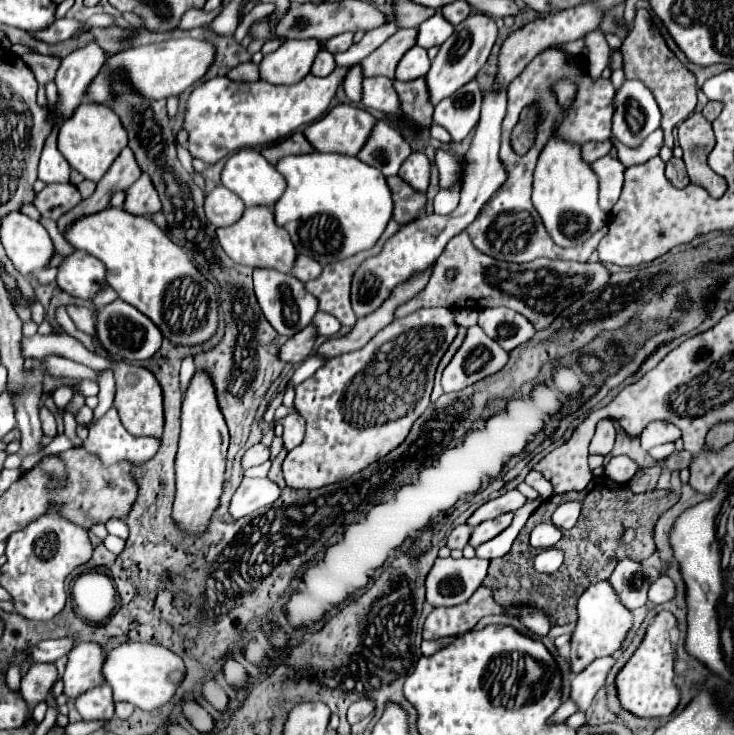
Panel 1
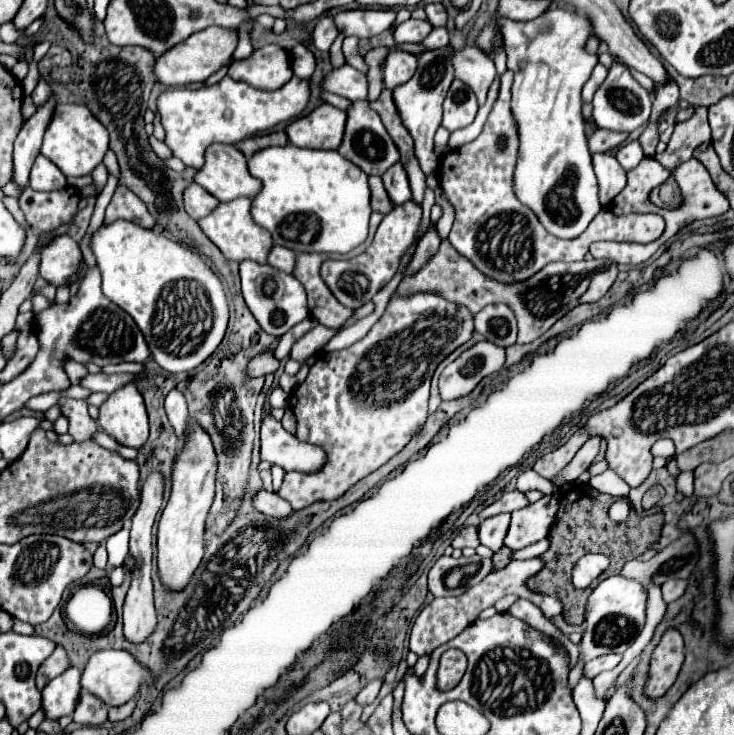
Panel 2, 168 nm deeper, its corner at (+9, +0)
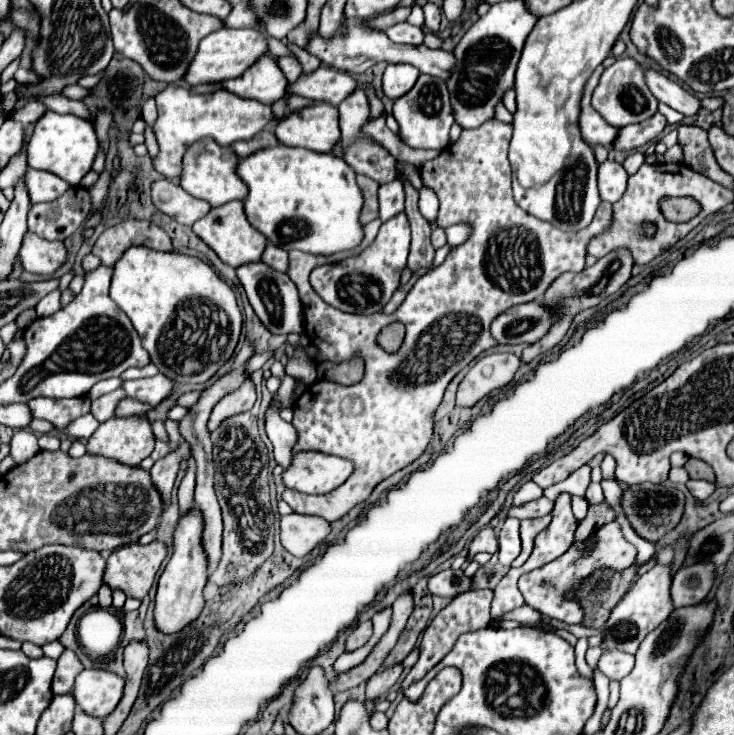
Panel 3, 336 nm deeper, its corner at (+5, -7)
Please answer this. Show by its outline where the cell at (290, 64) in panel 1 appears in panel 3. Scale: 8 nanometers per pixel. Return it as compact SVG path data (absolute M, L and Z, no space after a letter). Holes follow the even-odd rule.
M264 56L242 76L224 80L222 86L236 96L258 100L264 104L274 104L286 94L288 80L280 72L280 66L276 64L276 60L270 56Z

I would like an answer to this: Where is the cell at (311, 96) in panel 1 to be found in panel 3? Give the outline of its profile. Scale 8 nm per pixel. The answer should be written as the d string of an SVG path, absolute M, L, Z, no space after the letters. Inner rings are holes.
M168 86L156 94L158 118L154 122L154 136L158 142L158 156L152 160L154 168L166 178L180 176L180 160L184 148L200 138L212 136L220 146L230 146L236 140L256 136L268 122L272 122L272 108L258 100L244 100L224 88L212 94L196 94L184 86Z

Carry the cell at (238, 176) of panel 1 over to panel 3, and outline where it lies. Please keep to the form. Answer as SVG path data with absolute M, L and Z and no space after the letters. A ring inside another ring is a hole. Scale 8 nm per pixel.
M202 138L188 146L184 158L182 158L182 174L180 174L180 186L192 194L194 198L206 200L210 206L218 206L230 200L242 200L248 192L242 184L242 180L236 178L236 164L238 156L232 152L230 146L220 146L212 138Z

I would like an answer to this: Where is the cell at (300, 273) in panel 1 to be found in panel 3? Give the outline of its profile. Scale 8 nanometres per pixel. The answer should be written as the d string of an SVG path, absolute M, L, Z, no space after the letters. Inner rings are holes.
M268 244L264 254L262 254L262 262L266 262L268 266L272 266L278 272L286 272L288 268L288 252L282 248L276 248L274 244Z

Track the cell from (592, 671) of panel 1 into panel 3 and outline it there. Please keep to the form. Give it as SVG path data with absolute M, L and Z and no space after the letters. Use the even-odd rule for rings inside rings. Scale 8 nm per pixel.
M604 650L600 656L600 662L598 662L598 668L608 678L622 680L634 668L634 656L628 652L620 652L620 650Z

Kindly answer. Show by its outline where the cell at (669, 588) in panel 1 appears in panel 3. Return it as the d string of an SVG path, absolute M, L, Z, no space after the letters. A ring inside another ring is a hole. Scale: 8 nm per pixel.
M696 562L682 566L672 582L674 606L700 604L712 590L716 578L716 566L712 562Z

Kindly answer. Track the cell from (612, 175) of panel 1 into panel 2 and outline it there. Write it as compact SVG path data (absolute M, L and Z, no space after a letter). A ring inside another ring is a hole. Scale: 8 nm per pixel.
M610 153L592 155L592 165L598 177L598 185L600 185L600 203L608 205L624 189L626 171Z

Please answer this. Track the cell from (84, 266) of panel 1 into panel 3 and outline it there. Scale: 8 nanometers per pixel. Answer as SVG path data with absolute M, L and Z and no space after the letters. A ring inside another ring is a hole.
M26 232L18 258L26 272L54 274L66 258L66 248L62 242L50 242L32 232Z

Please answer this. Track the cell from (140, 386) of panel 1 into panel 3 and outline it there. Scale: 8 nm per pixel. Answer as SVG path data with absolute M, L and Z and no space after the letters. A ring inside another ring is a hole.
M128 416L128 418L110 418L108 422L100 424L98 430L88 438L86 442L86 452L92 456L104 456L104 458L112 458L120 464L126 466L138 466L144 458L150 456L150 452L154 450L154 434L152 428L148 424L148 420L140 418L140 416Z

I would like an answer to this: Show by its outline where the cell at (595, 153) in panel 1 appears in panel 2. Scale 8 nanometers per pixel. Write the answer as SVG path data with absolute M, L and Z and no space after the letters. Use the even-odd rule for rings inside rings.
M596 129L594 135L588 137L588 149L590 153L606 153L610 149L616 149L618 145L622 145L622 141L628 135L624 133L616 133L616 131L606 131L606 129Z

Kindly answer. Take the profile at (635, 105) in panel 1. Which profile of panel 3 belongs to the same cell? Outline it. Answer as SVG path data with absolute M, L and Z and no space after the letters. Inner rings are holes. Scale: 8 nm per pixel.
M624 56L624 58L618 58L600 76L600 82L592 94L592 106L602 114L604 120L608 120L608 124L622 128L622 126L628 126L634 122L642 122L648 116L654 116L658 110L658 100L648 90L648 84L644 78L644 68L634 58Z

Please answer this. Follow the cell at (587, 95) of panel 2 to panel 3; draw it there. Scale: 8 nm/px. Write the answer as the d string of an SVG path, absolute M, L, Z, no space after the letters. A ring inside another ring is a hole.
M604 66L596 68L592 72L592 76L588 78L586 86L584 86L584 92L582 92L582 100L580 100L580 116L578 116L578 126L580 126L580 134L582 134L582 140L588 144L588 146L604 146L604 148L610 148L618 136L618 128L612 128L590 104L590 96L592 96L592 90L596 88L598 80L600 80L600 74L604 72Z

